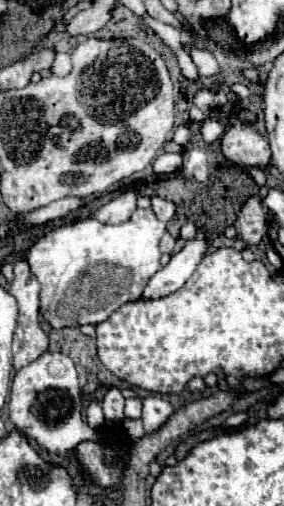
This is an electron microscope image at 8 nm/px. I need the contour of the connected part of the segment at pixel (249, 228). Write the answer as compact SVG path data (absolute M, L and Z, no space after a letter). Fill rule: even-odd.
M252 196L242 210L238 212L238 220L236 220L236 230L240 234L240 238L250 244L256 246L268 232L268 224L266 224L266 210L262 208L262 202L258 196Z

